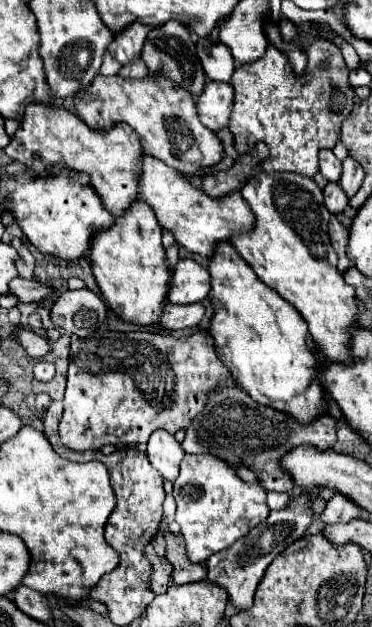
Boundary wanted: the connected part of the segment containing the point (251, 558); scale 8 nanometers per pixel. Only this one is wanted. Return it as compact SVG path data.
M313 486L309 490L303 490L295 496L291 496L289 504L281 510L273 510L263 526L253 528L245 538L239 538L233 546L229 546L229 550L221 550L221 554L213 554L213 558L207 560L209 582L215 582L215 584L223 586L237 610L249 608L253 604L253 594L255 594L257 584L263 578L267 566L287 546L291 546L295 540L299 540L307 532L307 528L313 522L311 504L313 504L313 500L319 498L319 492L321 492L321 486Z

